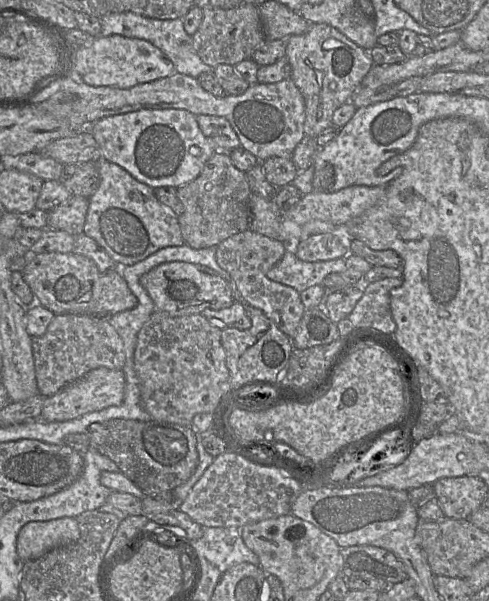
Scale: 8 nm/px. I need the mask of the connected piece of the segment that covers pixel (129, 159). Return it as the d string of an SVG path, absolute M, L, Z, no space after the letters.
M145 108L104 117L89 130L100 149L100 158L115 163L135 179L155 189L179 187L196 179L216 152L212 140L201 131L197 116L183 109Z

